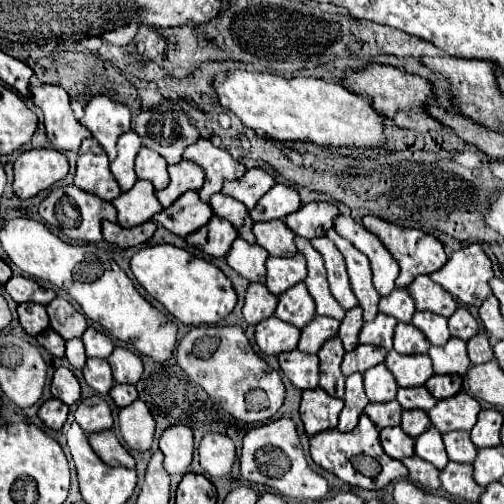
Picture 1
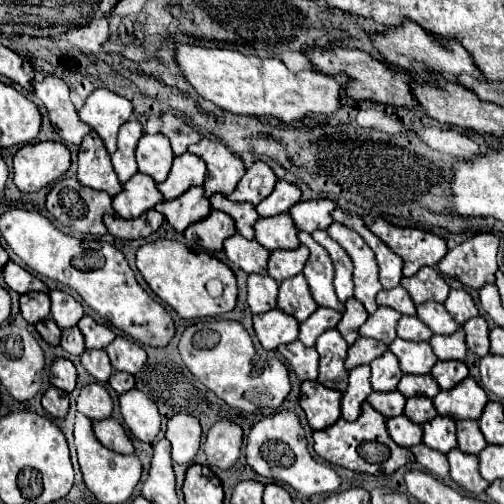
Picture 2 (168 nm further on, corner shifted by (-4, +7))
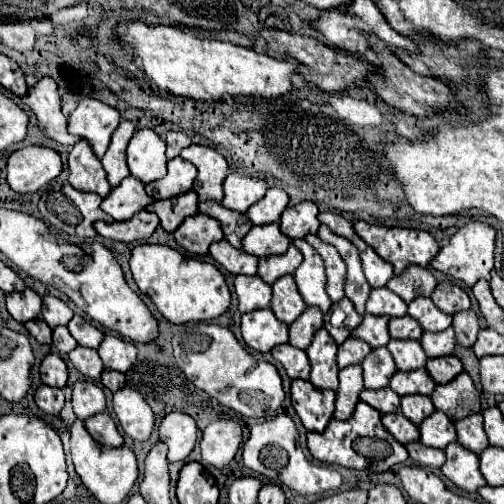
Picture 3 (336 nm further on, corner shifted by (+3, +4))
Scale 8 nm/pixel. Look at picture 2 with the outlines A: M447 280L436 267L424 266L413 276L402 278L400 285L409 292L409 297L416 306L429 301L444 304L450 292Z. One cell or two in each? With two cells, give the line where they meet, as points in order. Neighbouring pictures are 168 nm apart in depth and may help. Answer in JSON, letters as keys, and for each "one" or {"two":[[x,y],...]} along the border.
{"A":"one"}

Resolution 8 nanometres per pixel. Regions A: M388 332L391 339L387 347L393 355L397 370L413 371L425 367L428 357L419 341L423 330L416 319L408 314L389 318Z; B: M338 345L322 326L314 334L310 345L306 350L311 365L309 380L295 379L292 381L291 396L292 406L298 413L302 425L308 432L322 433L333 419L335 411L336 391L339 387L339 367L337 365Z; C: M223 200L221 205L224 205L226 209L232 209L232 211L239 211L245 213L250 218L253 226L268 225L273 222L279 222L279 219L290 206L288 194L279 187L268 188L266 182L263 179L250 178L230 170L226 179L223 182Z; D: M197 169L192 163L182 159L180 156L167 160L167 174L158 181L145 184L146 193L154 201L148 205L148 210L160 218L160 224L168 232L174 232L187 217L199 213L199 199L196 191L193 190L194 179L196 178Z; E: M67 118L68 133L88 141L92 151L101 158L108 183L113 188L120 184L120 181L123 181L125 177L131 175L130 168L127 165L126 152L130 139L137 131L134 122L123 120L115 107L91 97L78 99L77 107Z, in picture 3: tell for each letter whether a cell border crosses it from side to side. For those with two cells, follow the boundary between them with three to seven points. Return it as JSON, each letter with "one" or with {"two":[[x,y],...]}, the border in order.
{"A":{"two":[[391,338],[405,339],[418,340]]},"B":{"two":[[308,380],[319,388],[329,388],[335,392]]},"C":{"two":[[269,188],[256,201],[245,214]]},"D":{"two":[[192,190],[181,192],[168,198],[154,200]]},"E":{"two":[[122,119],[111,133],[110,142],[101,157]]}}

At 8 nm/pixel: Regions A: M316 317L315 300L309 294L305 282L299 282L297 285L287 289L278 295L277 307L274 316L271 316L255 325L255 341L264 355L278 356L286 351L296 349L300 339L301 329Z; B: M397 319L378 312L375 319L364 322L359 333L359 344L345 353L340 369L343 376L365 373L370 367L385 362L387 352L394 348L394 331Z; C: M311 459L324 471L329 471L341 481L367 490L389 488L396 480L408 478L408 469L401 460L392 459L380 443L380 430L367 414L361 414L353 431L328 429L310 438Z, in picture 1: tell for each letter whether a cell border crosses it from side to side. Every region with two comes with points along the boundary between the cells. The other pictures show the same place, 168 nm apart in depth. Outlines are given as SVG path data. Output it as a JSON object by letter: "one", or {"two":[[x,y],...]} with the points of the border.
{"A":{"two":[[274,316],[288,322],[299,330]]},"B":{"two":[[360,344],[374,344],[387,351]]},"C":"one"}

